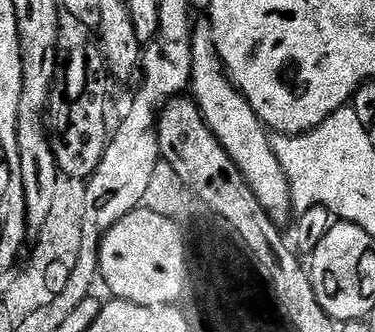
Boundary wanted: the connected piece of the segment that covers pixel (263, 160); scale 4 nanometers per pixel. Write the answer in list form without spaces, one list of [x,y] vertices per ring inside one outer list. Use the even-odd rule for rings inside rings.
[[[201,18],[193,26],[193,79],[191,96],[197,101],[203,118],[209,123],[209,129],[217,135],[219,143],[225,147],[227,154],[239,166],[243,178],[251,186],[255,197],[274,218],[292,213],[291,186],[287,182],[287,174],[283,174],[283,166],[279,166],[279,158],[275,158],[273,141],[270,133],[249,101],[241,95],[236,84],[229,79],[225,71],[225,63],[221,60],[219,50],[215,46],[213,36],[201,36],[200,26],[208,26],[208,19]]]

